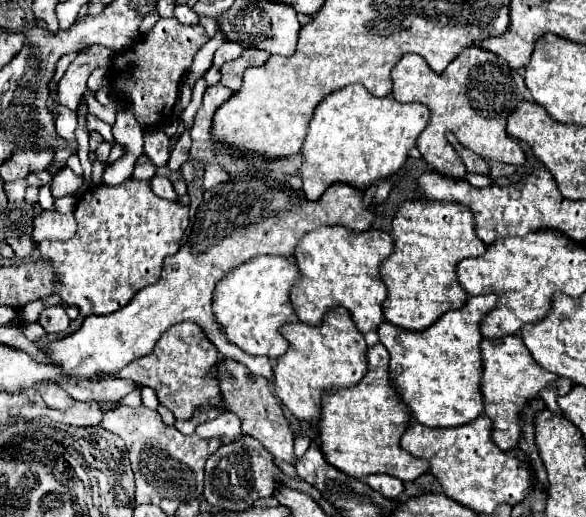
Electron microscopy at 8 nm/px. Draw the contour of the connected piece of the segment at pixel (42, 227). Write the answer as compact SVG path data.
M45 211L39 219L37 225L33 225L33 239L35 243L43 239L55 239L55 241L69 241L77 233L77 221L75 217L57 213L57 211Z

